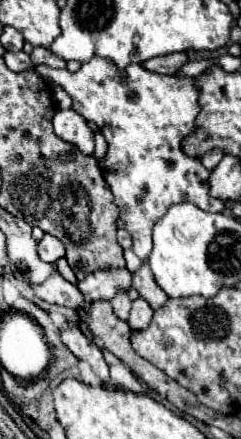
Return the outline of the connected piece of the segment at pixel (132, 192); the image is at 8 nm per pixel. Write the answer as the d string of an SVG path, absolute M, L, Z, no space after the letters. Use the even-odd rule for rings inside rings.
M91 58L91 62L81 64L77 72L69 72L67 68L51 68L47 64L35 66L35 72L49 84L61 86L73 98L73 110L79 112L85 120L97 124L101 134L107 140L107 154L99 160L103 178L111 194L115 196L115 204L121 210L121 220L125 230L133 238L133 252L147 260L153 248L151 230L173 204L191 202L207 212L221 212L225 202L209 196L209 170L203 168L199 158L185 156L181 152L181 140L195 130L195 116L199 114L197 104L197 88L193 86L193 78L183 76L163 76L145 70L141 64L129 64L125 68L115 66L115 62L107 62L107 58Z

